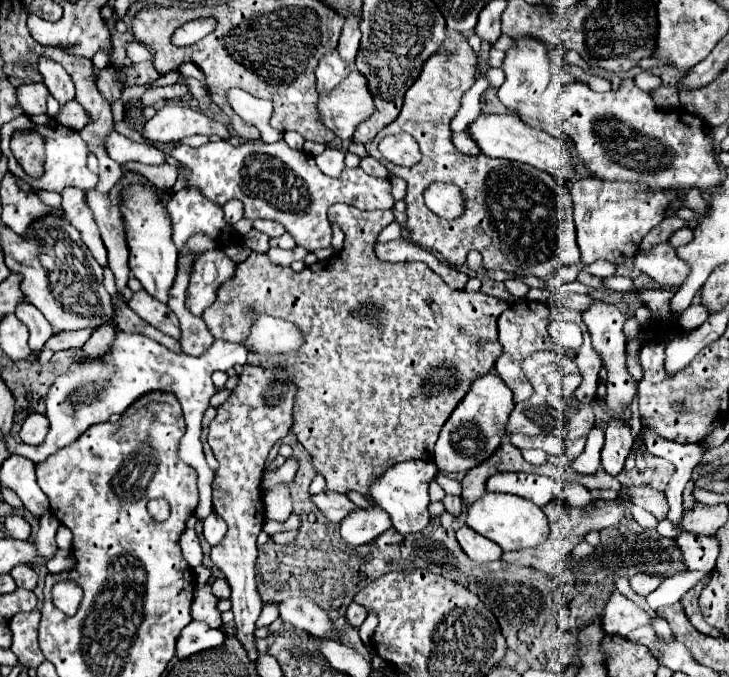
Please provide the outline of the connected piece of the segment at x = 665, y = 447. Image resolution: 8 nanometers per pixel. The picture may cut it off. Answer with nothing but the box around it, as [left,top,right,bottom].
[644,426,704,522]

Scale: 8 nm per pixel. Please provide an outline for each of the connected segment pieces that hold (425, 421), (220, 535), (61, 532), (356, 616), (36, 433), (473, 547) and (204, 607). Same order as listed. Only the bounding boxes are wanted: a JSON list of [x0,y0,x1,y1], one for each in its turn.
[[202,204,508,494],[204,514,226,546],[56,526,72,550],[346,602,366,626],[20,412,48,446],[456,524,502,562],[192,584,222,628]]

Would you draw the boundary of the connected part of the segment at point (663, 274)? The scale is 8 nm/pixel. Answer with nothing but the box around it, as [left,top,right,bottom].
[636,244,690,288]

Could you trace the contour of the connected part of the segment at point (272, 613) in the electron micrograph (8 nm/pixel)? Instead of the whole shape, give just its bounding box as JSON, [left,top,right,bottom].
[255,602,278,626]

